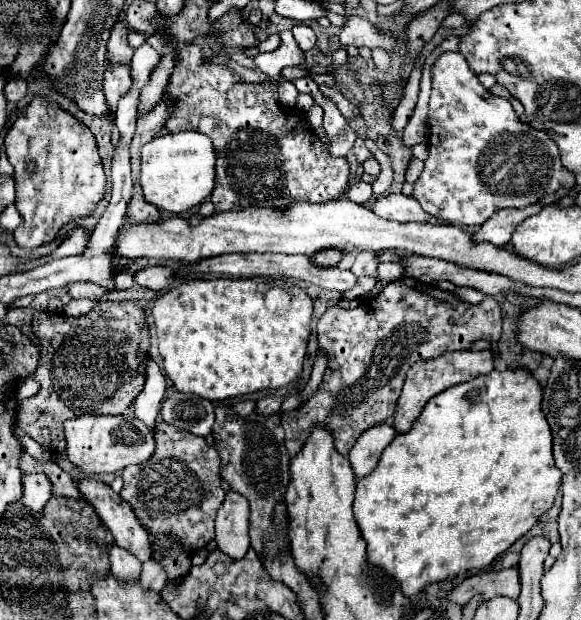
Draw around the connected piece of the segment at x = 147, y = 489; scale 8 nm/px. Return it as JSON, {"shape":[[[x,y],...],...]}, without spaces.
{"shape":[[[157,423],[155,453],[147,463],[125,467],[121,497],[131,505],[137,519],[151,533],[173,535],[185,551],[193,553],[205,547],[213,537],[213,523],[219,505],[225,499],[221,475],[205,475],[205,439],[195,437],[169,423]]]}

